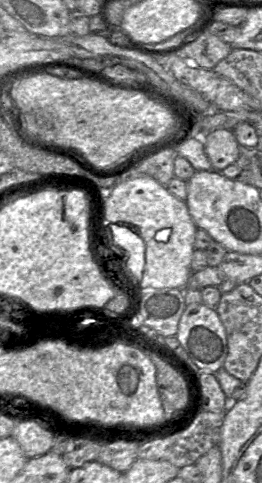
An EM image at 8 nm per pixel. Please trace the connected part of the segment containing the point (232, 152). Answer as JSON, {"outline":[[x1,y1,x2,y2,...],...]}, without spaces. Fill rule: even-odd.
{"outline":[[218,129,204,139,204,151,216,171,222,171,238,159,239,144,232,130]]}

